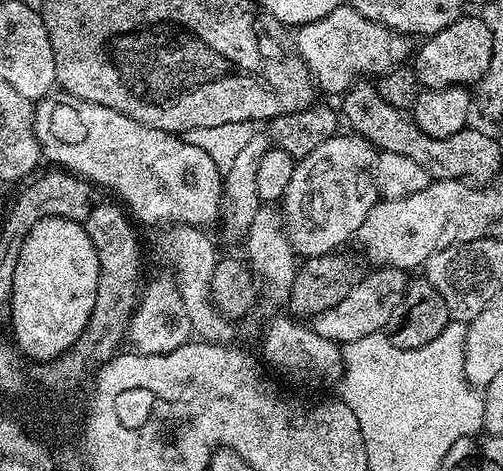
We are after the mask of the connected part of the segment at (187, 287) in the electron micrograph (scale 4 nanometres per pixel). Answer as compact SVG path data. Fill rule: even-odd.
M176 224L169 230L171 231L165 239L165 257L175 269L173 278L178 285L178 292L181 293L185 309L188 310L192 332L206 342L228 344L233 335L234 324L220 314L211 302L213 269L219 260L212 241L198 226Z

